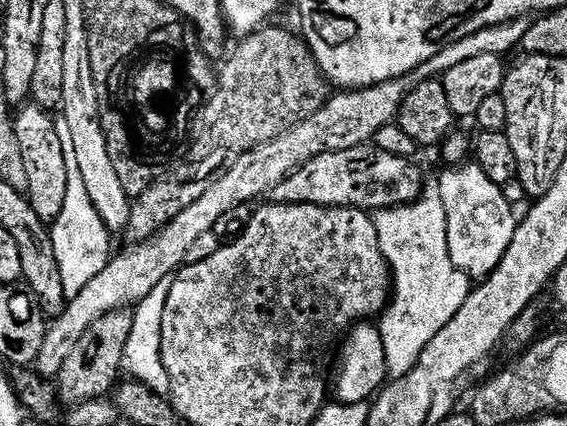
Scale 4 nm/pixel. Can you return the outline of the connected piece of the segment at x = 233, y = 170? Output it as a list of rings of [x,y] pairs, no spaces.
[[[515,20],[507,22],[505,26],[493,26],[476,32],[444,48],[436,56],[432,56],[432,60],[428,60],[423,66],[417,66],[402,78],[381,82],[379,86],[371,86],[365,90],[342,92],[339,93],[339,98],[331,97],[326,105],[320,108],[320,112],[316,112],[287,134],[281,134],[276,140],[249,150],[238,163],[227,170],[215,186],[208,188],[208,192],[204,192],[204,196],[200,196],[200,200],[192,204],[192,208],[184,208],[184,212],[180,212],[180,216],[176,216],[176,220],[169,222],[159,234],[135,245],[131,254],[115,253],[104,270],[88,282],[75,299],[67,301],[65,310],[49,323],[44,348],[40,348],[36,363],[37,373],[46,380],[57,379],[58,373],[64,368],[64,360],[72,356],[76,344],[80,344],[80,340],[86,335],[88,328],[96,324],[96,320],[113,310],[137,307],[158,284],[177,274],[187,265],[186,257],[192,244],[204,233],[213,231],[214,225],[225,213],[245,207],[261,194],[262,197],[269,195],[270,190],[276,188],[276,184],[280,184],[304,163],[311,162],[317,154],[328,154],[332,150],[350,150],[354,146],[364,146],[377,139],[378,133],[397,119],[402,102],[414,87],[445,76],[452,68],[456,68],[456,64],[464,60],[472,60],[485,54],[506,56],[513,46],[515,49],[521,43],[526,34],[526,27],[525,21]]]

